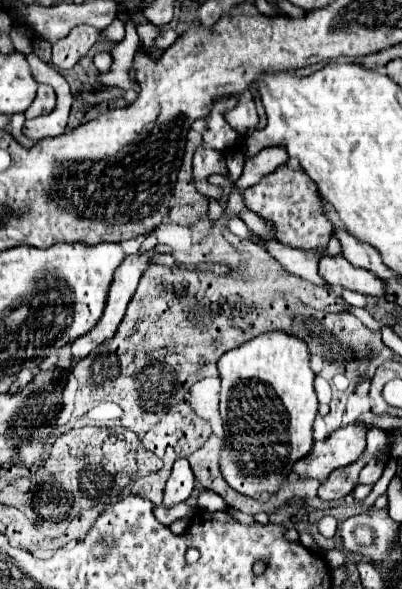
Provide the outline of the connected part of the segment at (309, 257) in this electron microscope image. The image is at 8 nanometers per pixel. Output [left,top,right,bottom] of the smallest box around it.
[251,232,333,290]

